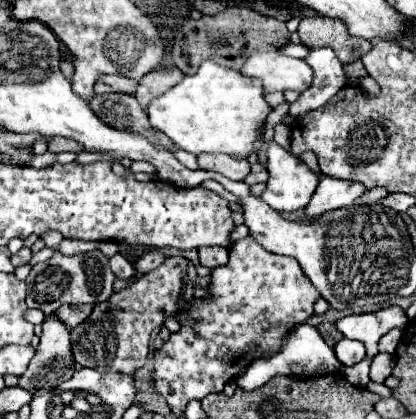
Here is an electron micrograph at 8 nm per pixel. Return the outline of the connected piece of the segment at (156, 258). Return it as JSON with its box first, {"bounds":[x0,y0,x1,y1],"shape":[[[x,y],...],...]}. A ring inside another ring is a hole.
{"bounds":[134,252,164,274],"shape":[[[148,252],[148,254],[144,254],[136,260],[134,268],[136,268],[138,274],[146,274],[146,272],[158,268],[162,262],[164,262],[164,256],[160,252]]]}

